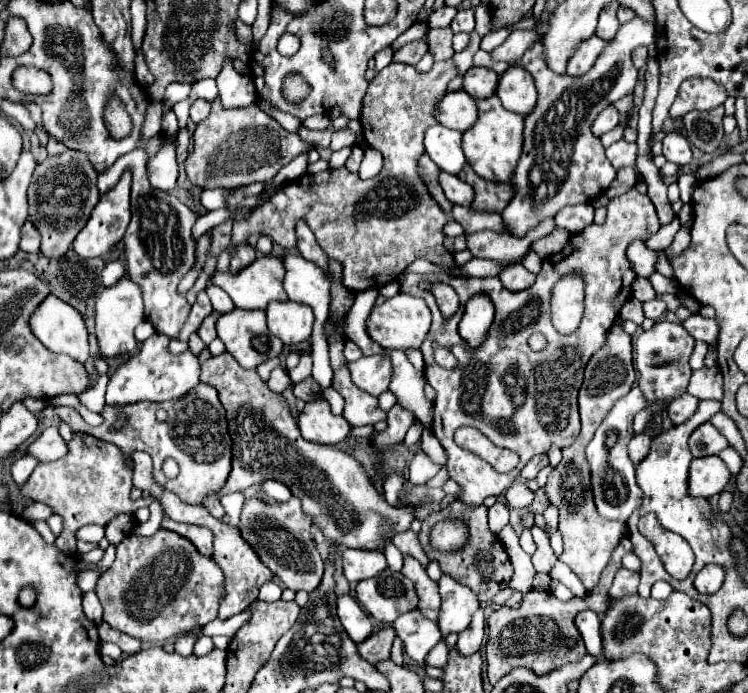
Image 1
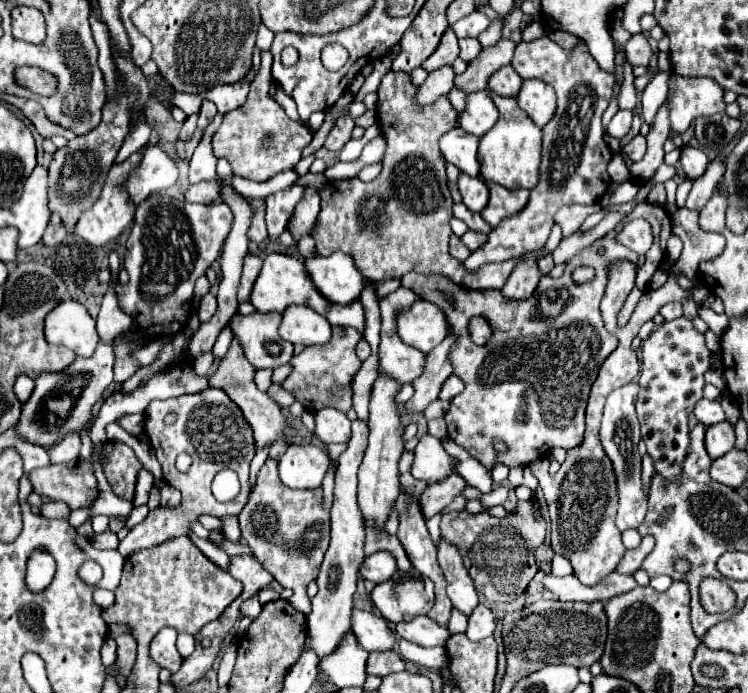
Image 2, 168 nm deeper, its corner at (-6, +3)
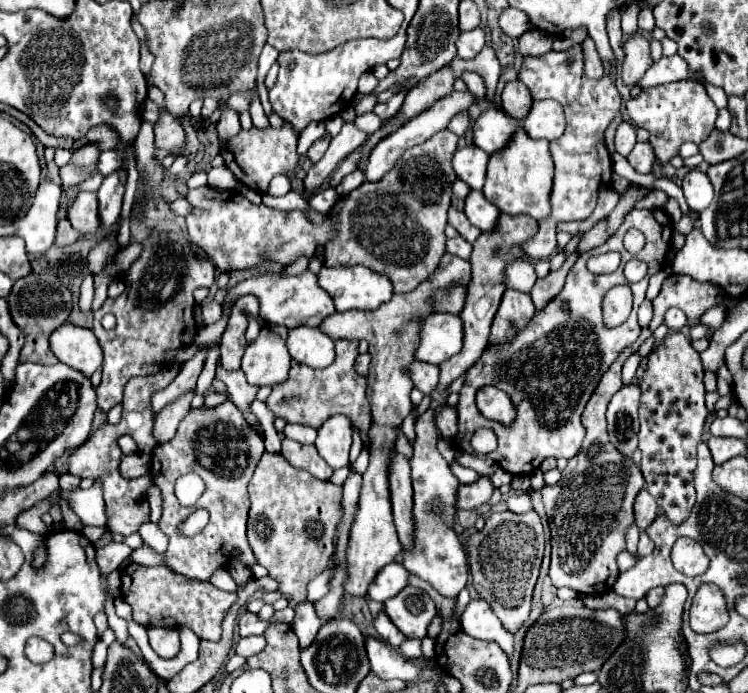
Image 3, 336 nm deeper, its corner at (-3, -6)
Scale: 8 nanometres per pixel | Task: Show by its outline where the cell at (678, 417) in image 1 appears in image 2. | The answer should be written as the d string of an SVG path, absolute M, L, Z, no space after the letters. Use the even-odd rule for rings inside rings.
M702 398L696 404L694 414L704 426L712 426L712 424L718 424L718 422L726 420L726 414L724 414L720 402L712 402L712 400L706 400L706 398Z

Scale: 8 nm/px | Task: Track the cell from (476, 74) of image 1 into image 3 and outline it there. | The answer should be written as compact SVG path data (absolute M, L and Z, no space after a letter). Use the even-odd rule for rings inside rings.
M509 81L501 93L501 105L505 113L509 113L515 119L523 119L525 113L529 113L529 105L533 103L533 97L529 97L529 89L521 81Z

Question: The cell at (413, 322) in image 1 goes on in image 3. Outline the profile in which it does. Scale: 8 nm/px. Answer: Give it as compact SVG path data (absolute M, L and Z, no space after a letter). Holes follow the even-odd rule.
M431 313L419 329L415 359L425 363L441 363L461 351L463 329L461 319L451 313Z

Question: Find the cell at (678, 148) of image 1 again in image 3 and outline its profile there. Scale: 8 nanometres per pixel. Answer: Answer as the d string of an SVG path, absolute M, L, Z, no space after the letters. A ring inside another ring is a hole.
M691 169L683 177L681 189L685 193L685 199L687 199L689 207L695 209L695 211L705 209L713 199L713 185L711 185L707 173L703 173L699 169Z

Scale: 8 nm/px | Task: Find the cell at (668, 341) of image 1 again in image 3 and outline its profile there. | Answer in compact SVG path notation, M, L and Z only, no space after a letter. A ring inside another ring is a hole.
M669 333L651 351L651 355L647 357L645 373L639 377L639 387L639 449L643 453L641 473L645 477L645 489L655 497L659 509L669 517L669 521L679 523L689 517L689 509L693 509L695 505L695 449L701 441L703 423L709 415L705 407L703 363L685 333Z

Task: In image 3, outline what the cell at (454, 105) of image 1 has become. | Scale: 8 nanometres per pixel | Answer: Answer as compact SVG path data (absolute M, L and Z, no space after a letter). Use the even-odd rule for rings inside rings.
M487 109L473 123L473 141L477 147L487 151L489 155L505 147L509 137L513 135L517 121L511 119L505 111Z

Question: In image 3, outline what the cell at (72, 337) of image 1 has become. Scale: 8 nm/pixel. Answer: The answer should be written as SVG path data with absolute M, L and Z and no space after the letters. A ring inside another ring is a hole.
M69 321L53 331L51 351L61 363L83 371L89 377L103 361L103 351L95 333L91 329L77 327Z

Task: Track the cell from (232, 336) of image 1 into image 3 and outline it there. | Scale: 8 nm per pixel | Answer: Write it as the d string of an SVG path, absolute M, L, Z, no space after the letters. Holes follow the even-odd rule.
M263 323L259 337L247 345L241 369L251 385L277 385L287 379L291 355L285 349L285 333L285 327Z

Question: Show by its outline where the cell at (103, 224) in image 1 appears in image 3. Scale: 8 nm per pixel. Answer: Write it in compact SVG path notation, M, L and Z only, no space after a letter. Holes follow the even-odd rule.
M79 193L67 213L73 229L81 235L91 235L99 231L99 205L95 193Z

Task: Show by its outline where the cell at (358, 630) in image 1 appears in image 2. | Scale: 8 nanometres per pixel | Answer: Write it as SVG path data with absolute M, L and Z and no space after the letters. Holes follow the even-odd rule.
M354 610L352 630L358 638L358 644L368 652L394 650L396 634L388 628L388 622L382 616L374 616L372 612L364 610Z

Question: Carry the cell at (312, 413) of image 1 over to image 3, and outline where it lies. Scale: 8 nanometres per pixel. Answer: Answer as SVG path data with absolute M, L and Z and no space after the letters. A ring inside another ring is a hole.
M341 415L329 417L317 431L315 447L319 455L333 467L349 465L349 447L351 447L351 421Z

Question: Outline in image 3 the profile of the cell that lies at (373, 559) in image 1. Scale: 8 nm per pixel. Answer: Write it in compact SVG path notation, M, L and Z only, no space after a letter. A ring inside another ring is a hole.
M399 563L385 565L369 583L369 597L383 603L385 599L397 595L407 585L407 577L409 577L409 571L403 565Z

